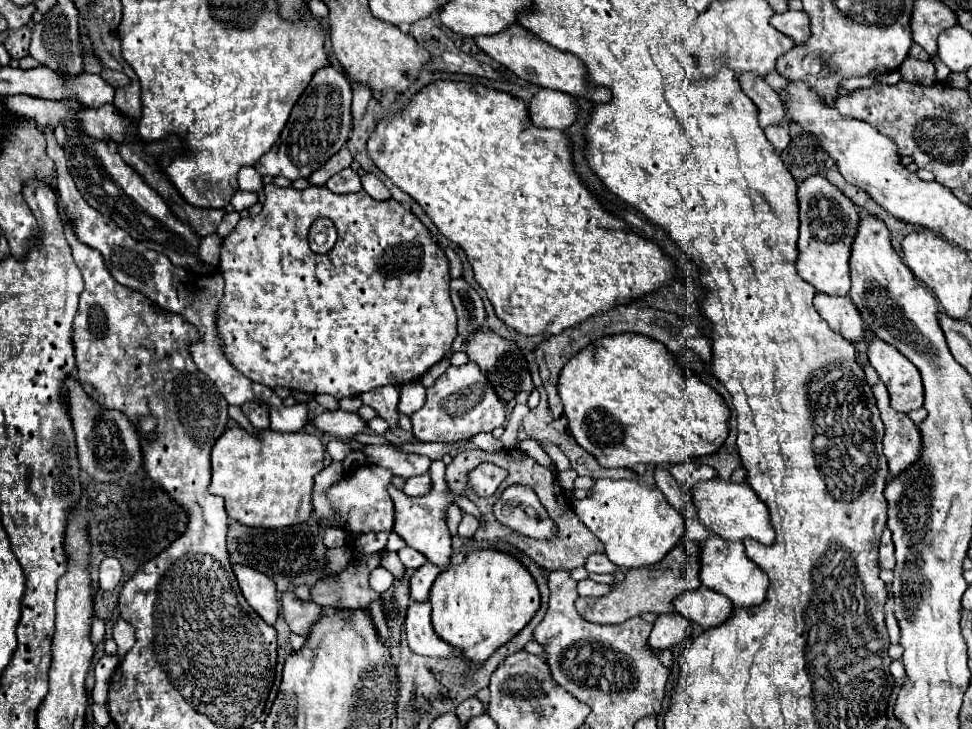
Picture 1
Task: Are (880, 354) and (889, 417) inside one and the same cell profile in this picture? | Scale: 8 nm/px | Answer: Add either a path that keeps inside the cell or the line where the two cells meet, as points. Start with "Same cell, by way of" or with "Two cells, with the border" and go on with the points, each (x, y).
Two cells, with the border (869, 365), (876, 370), (880, 381), (886, 386), (890, 405), (896, 411), (908, 414)

